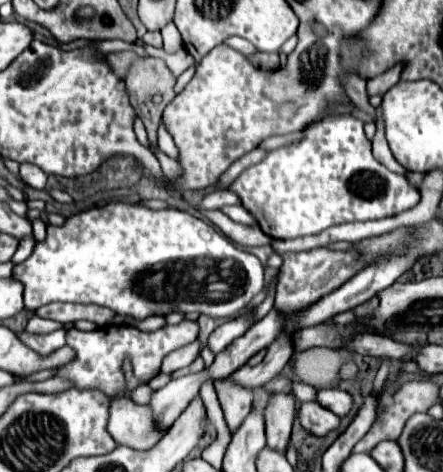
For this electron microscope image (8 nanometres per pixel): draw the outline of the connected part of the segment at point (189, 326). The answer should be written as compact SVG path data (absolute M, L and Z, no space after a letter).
M184 319L178 325L164 325L158 331L144 333L132 325L108 325L96 331L78 331L78 329L68 329L66 343L76 351L76 359L64 367L60 367L60 377L66 377L76 383L78 389L100 389L106 395L116 395L120 389L124 389L124 359L128 357L132 363L132 373L148 381L158 369L162 359L174 351L180 349L198 337L198 321L188 321Z

